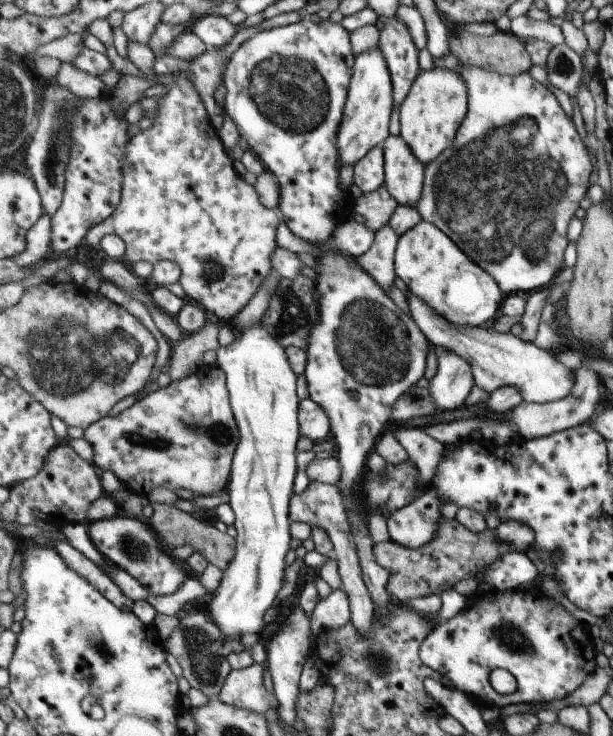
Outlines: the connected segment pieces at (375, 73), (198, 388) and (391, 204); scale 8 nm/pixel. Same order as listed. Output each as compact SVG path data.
M381 46L361 52L356 57L351 90L347 96L347 106L343 112L343 124L339 129L337 138L337 150L339 150L339 164L343 166L355 166L361 158L377 146L383 146L389 134L389 122L395 109L393 78L387 64L387 58L381 50Z
M204 366L199 372L183 378L183 380L172 381L170 385L159 388L156 391L149 393L141 400L137 400L131 407L123 410L117 416L109 416L101 418L93 425L84 430L84 437L94 450L94 464L99 468L101 473L114 472L115 476L118 476L129 492L134 492L138 495L145 495L146 497L155 490L155 488L167 488L175 492L177 489L184 489L193 492L195 496L214 496L227 490L230 484L230 478L232 475L232 469L234 466L234 454L238 449L240 443L240 430L238 426L238 420L235 418L234 408L231 406L231 392L228 388L228 382L226 378L226 371L222 367Z
M383 185L373 192L362 193L355 202L355 213L367 228L377 233L390 222L399 205L391 190Z

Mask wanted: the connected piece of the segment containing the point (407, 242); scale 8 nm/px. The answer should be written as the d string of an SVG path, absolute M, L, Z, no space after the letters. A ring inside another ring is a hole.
M427 220L418 222L400 237L395 268L407 290L455 326L484 326L502 314L505 294L497 280L466 255L454 239Z

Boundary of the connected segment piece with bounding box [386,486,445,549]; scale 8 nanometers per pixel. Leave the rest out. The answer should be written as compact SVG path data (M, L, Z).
M432 486L413 504L391 514L391 518L386 520L389 540L412 549L429 544L441 528L439 522L445 518L441 509L441 500Z

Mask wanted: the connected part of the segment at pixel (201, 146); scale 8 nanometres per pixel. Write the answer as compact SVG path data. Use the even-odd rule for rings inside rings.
M177 72L174 74L176 77L175 82L169 85L169 92L165 96L158 98L159 107L158 115L153 119L153 124L146 131L142 131L132 137L131 142L127 144L127 156L123 159L123 196L121 204L118 209L106 220L91 228L91 232L87 234L85 243L95 250L101 249L101 240L109 234L117 234L125 240L127 244L127 254L125 254L125 260L128 264L131 262L137 262L138 260L145 260L150 262L153 266L161 260L173 260L181 266L182 275L180 278L180 286L184 289L185 295L188 298L193 298L197 304L207 310L207 313L211 318L218 320L222 324L229 322L230 318L237 316L247 303L255 294L267 275L272 270L272 260L274 252L277 250L277 230L279 224L283 220L279 218L279 214L271 208L267 208L263 204L262 199L258 194L256 185L247 184L235 170L233 166L233 159L228 153L225 143L222 141L222 137L218 127L214 125L211 118L208 118L205 102L203 98L199 96L197 87L193 84L193 80L189 78L187 72Z

